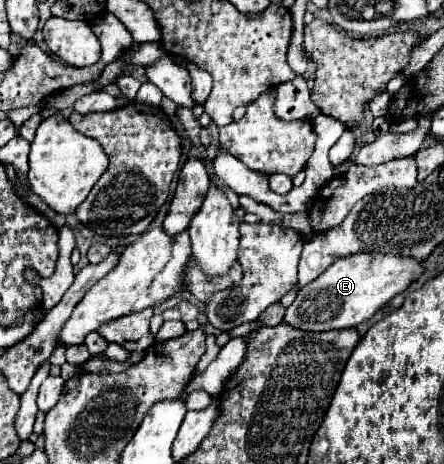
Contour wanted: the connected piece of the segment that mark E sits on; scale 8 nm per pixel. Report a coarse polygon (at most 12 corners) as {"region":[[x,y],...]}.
{"region":[[356,253],[298,291],[282,323],[334,331],[368,321],[422,263]]}

